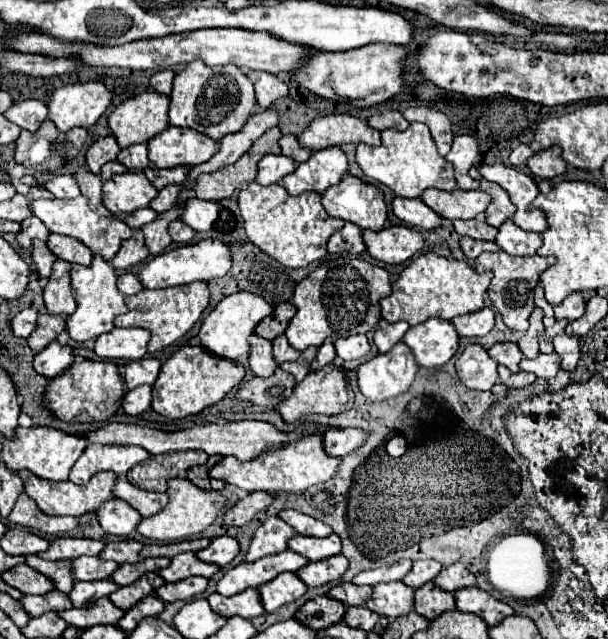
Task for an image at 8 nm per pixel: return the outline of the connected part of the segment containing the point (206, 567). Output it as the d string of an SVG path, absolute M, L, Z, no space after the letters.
M181 553L177 557L171 559L169 567L159 569L157 573L167 581L167 583L175 583L181 579L187 579L191 575L199 575L199 577L213 577L219 571L217 565L213 563L203 563L195 557L195 553Z

